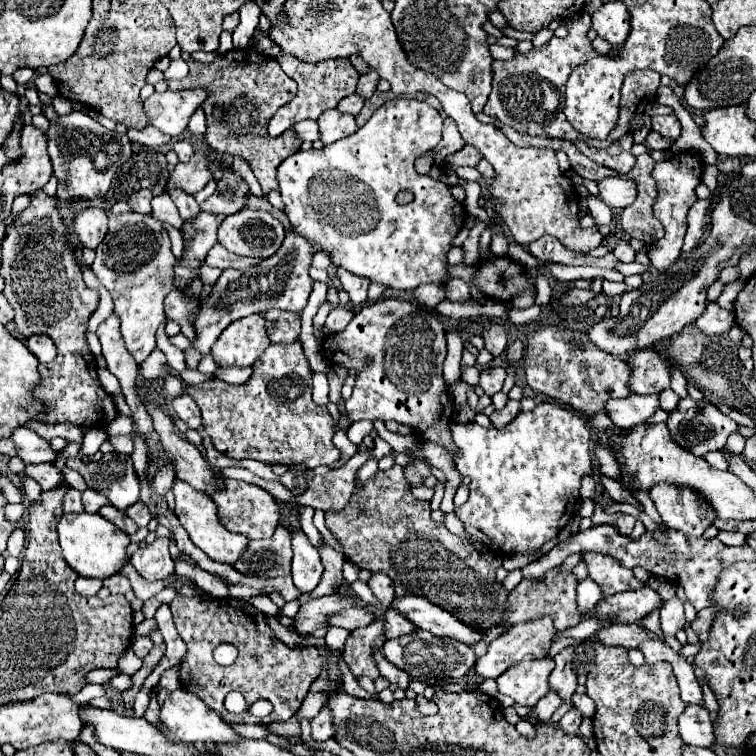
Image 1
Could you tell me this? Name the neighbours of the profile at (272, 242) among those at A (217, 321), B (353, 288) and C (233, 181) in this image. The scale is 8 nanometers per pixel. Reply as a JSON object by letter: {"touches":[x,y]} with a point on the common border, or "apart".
{"A":{"touches":[278,248]},"B":"apart","C":{"touches":[235,213]}}

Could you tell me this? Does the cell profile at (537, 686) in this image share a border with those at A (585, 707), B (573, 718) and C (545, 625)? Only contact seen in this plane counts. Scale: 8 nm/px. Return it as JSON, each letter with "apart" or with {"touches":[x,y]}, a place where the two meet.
{"A":"apart","B":"apart","C":{"touches":[519,662]}}

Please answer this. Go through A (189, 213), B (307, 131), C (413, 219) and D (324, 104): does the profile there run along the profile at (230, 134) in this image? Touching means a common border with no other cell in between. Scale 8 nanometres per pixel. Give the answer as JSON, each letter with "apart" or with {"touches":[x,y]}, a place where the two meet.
{"A":"apart","B":{"touches":[296,136]},"C":{"touches":[280,164]},"D":{"touches":[285,103]}}

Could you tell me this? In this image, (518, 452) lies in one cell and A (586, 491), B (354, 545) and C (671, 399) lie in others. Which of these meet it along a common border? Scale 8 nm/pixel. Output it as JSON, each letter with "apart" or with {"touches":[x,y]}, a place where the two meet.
{"A":{"touches":[580,484]},"B":{"touches":[496,552]},"C":"apart"}

